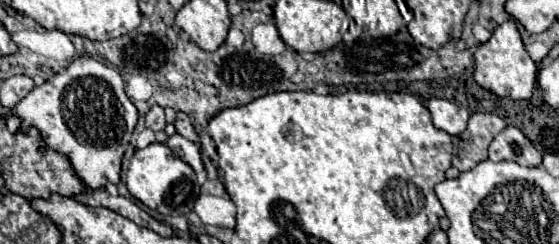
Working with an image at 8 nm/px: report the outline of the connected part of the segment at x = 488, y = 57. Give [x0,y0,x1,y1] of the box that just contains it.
[474,21,538,101]

